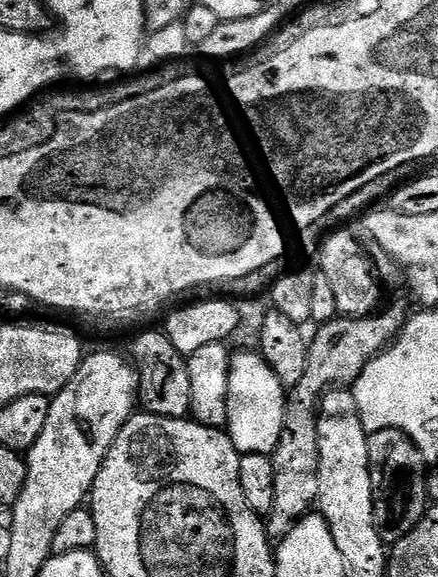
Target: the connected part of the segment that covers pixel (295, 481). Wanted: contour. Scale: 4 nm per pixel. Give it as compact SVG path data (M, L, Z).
M389 309L386 313L374 312L367 317L347 317L338 315L326 325L316 330L317 334L308 342L307 371L303 371L303 379L288 390L283 411L283 431L279 435L279 443L271 454L275 469L275 501L271 503L271 511L267 514L267 532L270 538L280 539L293 530L293 526L316 506L319 495L319 445L317 439L317 402L320 401L326 387L349 387L357 380L372 357L388 349L397 339L397 334L405 326L406 318L401 317L397 309Z

